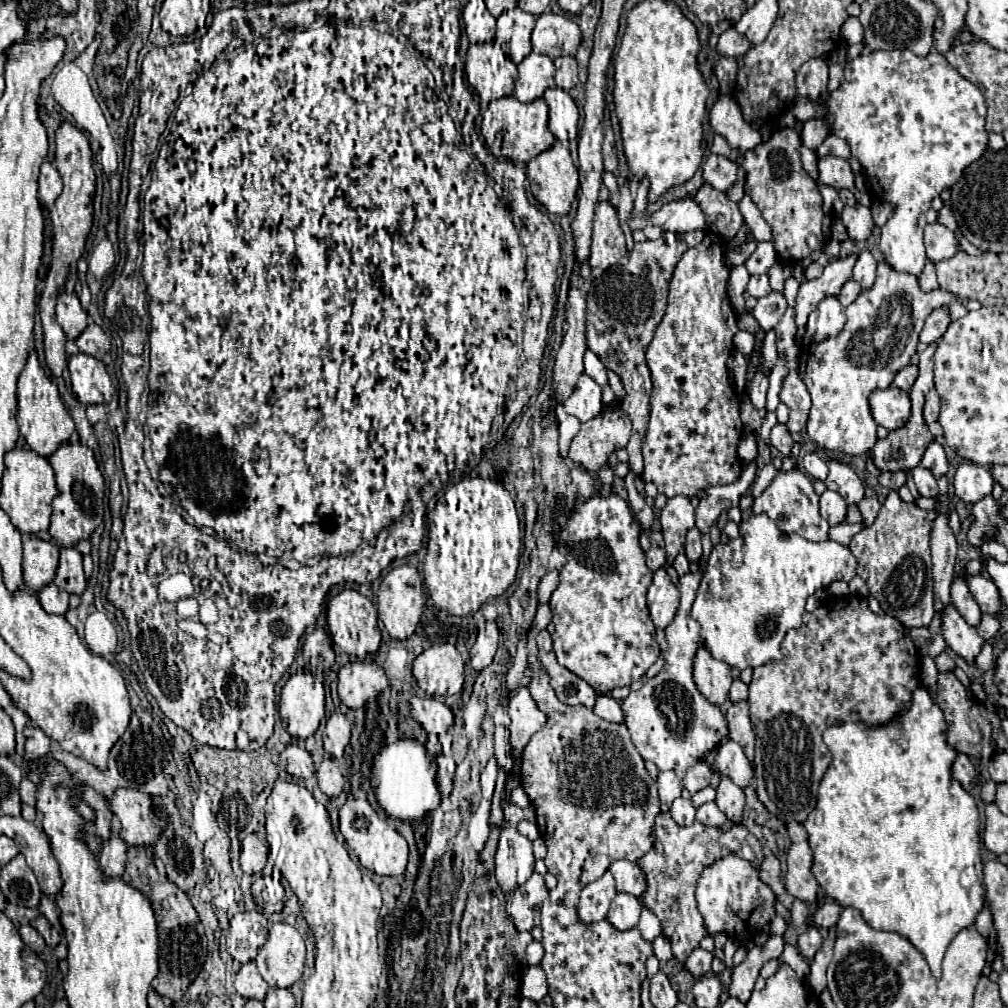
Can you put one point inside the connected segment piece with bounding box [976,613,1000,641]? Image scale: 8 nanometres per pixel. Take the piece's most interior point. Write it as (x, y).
(989, 625)

